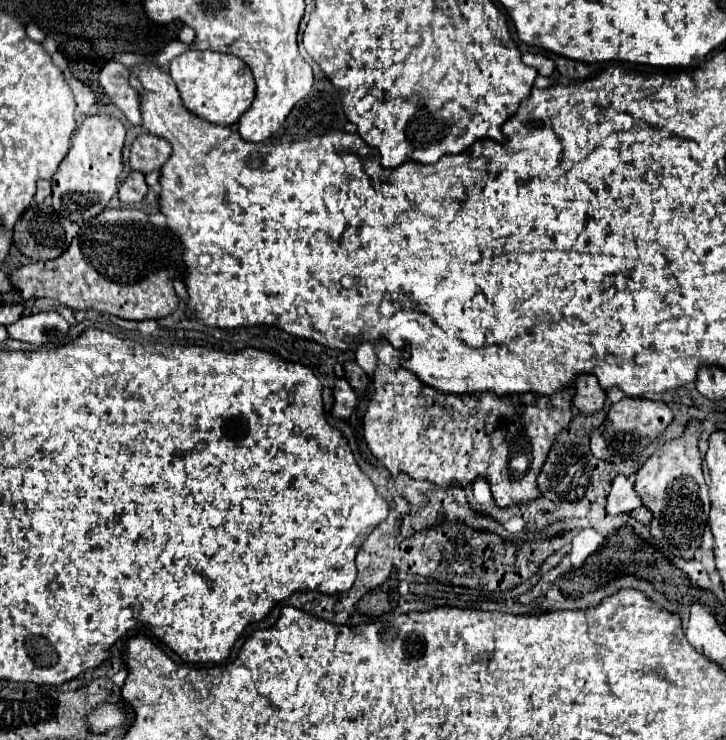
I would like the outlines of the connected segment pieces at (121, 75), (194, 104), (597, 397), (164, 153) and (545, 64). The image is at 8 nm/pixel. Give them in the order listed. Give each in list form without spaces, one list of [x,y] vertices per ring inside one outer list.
[[[108,61],[100,71],[100,85],[112,103],[126,115],[126,119],[142,127],[142,111],[140,111],[140,93],[130,87],[130,69],[118,61]]]
[[[184,51],[170,63],[170,75],[178,85],[184,105],[214,125],[234,125],[254,101],[254,77],[238,57],[216,51]]]
[[[576,375],[574,379],[574,405],[582,413],[594,413],[604,407],[606,393],[594,375]]]
[[[142,133],[130,149],[130,167],[134,171],[142,173],[152,173],[158,171],[170,157],[172,145],[156,135]]]
[[[526,51],[522,55],[522,61],[530,67],[534,67],[540,75],[550,75],[554,71],[554,61],[550,57],[546,57],[544,53],[534,53],[534,51]]]

